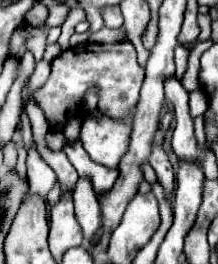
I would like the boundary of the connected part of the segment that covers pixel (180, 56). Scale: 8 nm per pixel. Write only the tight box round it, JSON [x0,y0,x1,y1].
[175,46,187,78]

